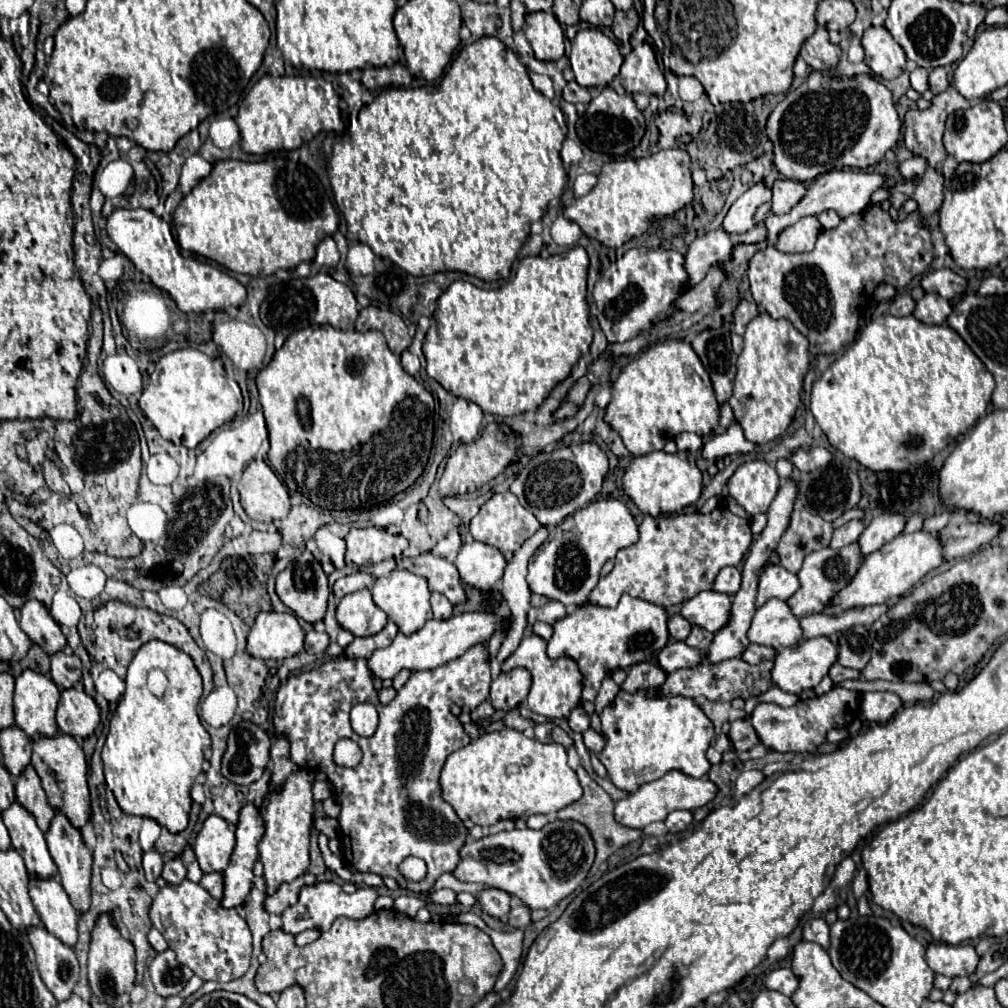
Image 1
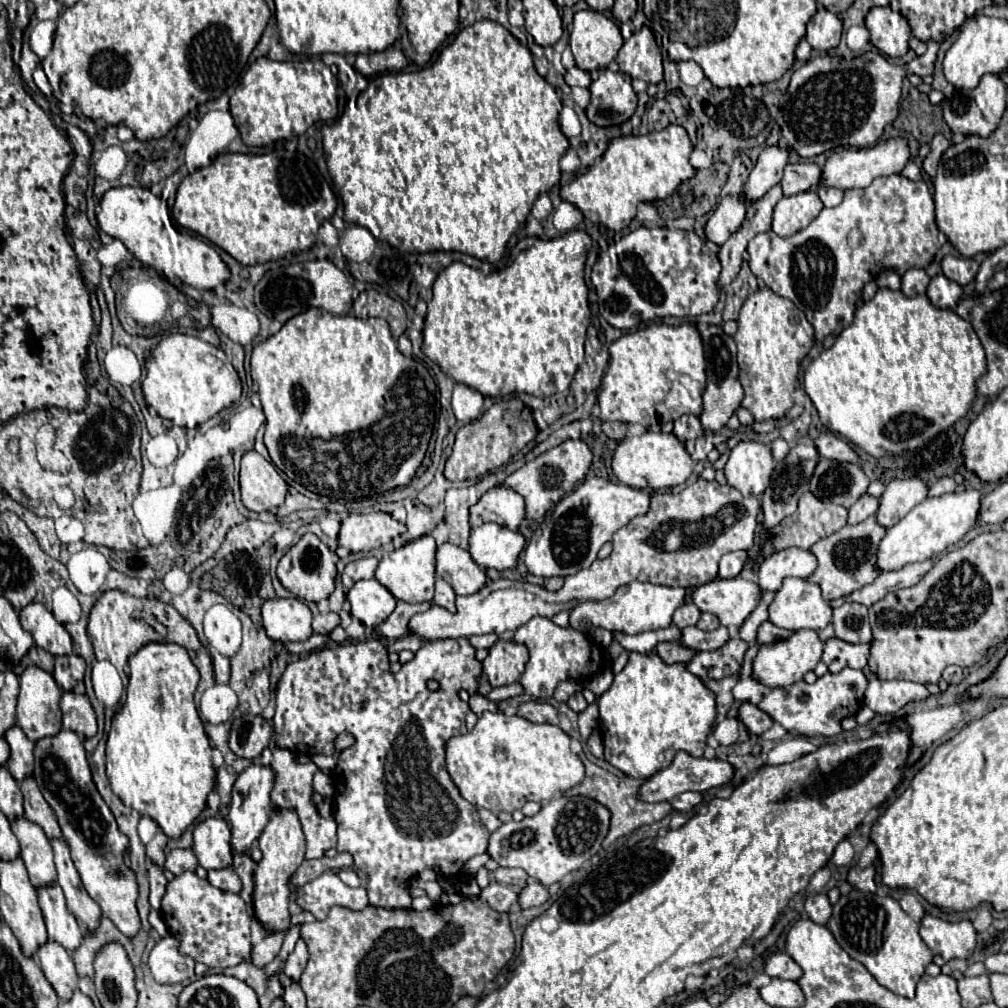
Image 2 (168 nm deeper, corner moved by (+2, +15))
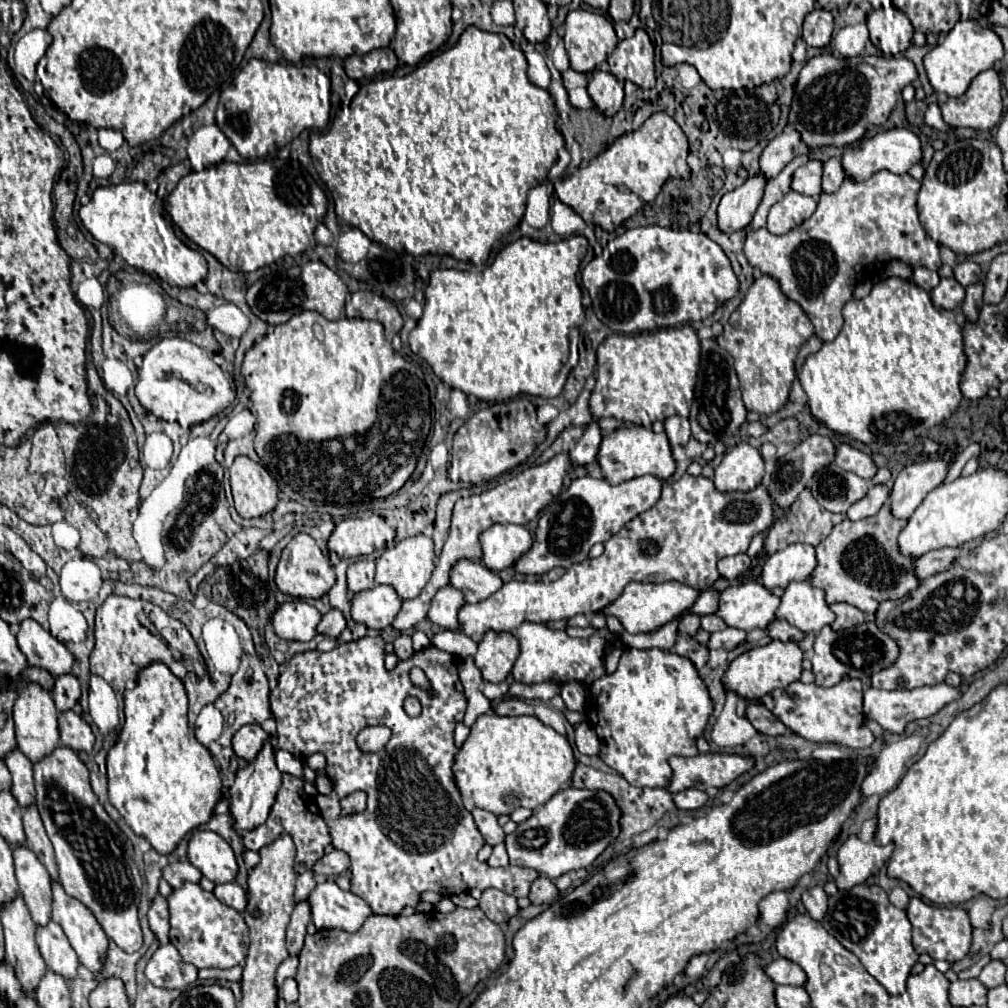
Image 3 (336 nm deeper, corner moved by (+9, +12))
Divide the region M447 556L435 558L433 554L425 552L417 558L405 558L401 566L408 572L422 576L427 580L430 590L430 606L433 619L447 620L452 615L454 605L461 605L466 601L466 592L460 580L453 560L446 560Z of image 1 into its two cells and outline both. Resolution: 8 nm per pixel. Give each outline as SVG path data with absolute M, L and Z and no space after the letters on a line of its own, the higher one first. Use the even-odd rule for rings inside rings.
M425 552L417 558L405 558L401 566L427 580L430 593L440 592L453 605L461 605L466 601L466 592L463 590L463 583L453 560L449 559L447 562L446 558L445 555L435 558L433 554Z
M440 592L430 593L430 606L433 619L447 620L452 615L454 605Z

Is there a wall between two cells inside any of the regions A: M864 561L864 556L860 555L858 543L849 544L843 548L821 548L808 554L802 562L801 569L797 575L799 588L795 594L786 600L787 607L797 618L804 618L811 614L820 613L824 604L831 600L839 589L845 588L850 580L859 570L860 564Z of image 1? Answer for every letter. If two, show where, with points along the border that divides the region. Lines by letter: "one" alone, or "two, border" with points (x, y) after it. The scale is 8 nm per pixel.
A: one

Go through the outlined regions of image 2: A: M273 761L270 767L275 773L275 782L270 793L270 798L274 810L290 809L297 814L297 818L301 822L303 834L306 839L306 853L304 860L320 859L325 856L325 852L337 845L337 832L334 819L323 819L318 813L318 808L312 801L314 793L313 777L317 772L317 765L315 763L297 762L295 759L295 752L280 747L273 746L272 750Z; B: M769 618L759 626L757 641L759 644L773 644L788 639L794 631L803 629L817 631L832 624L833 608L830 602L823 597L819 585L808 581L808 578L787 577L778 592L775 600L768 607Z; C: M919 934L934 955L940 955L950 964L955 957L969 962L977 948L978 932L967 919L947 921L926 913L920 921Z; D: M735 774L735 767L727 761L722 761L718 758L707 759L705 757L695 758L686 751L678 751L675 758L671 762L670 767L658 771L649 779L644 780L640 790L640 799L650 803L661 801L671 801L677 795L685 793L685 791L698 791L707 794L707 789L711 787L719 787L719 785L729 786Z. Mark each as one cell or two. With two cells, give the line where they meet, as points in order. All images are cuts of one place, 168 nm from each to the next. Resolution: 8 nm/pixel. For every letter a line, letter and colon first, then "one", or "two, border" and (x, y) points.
A: one
B: two, border (768, 620), (782, 628), (789, 628), (793, 631)
C: one
D: one

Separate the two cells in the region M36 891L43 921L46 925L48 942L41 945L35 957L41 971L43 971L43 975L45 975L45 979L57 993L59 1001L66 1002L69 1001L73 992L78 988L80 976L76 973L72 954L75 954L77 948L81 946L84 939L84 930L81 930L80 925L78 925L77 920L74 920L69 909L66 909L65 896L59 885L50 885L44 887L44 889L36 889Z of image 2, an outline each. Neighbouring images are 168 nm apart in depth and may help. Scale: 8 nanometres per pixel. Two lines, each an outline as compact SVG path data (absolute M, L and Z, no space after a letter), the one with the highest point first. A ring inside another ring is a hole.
M50 885L36 891L48 941L61 945L69 954L75 954L83 942L84 930L81 930L69 909L66 909L61 887Z
M48 941L36 953L39 967L47 982L53 987L60 1002L69 1001L78 988L79 974L76 973L72 954L61 945Z

